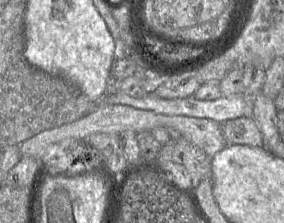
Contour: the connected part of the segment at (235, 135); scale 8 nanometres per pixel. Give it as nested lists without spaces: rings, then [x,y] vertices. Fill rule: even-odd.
[[[253,118],[227,120],[221,124],[221,131],[226,145],[263,147],[262,134]]]

